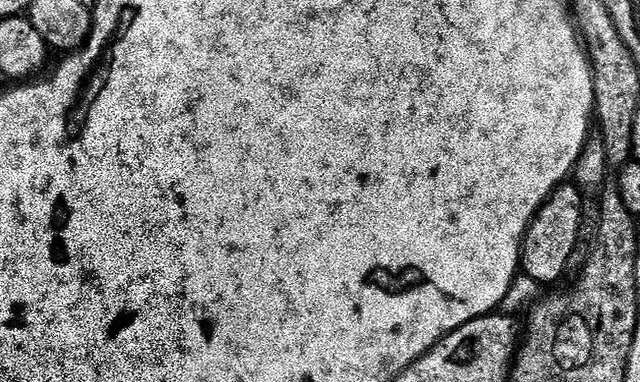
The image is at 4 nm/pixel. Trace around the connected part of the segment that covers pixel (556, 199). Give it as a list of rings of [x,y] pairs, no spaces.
[[[565,182],[553,190],[550,198],[538,210],[524,235],[524,247],[520,249],[522,272],[537,281],[540,286],[560,280],[568,272],[567,262],[574,252],[578,239],[579,222],[586,212],[580,209],[582,197],[575,183]]]

